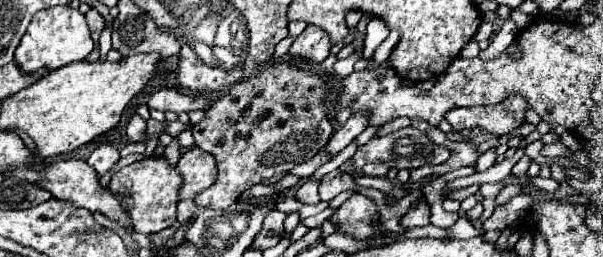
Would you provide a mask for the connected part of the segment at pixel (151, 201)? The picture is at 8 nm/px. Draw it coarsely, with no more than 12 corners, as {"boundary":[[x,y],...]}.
{"boundary":[[164,157],[122,167],[110,183],[132,225],[176,219],[182,179]]}

